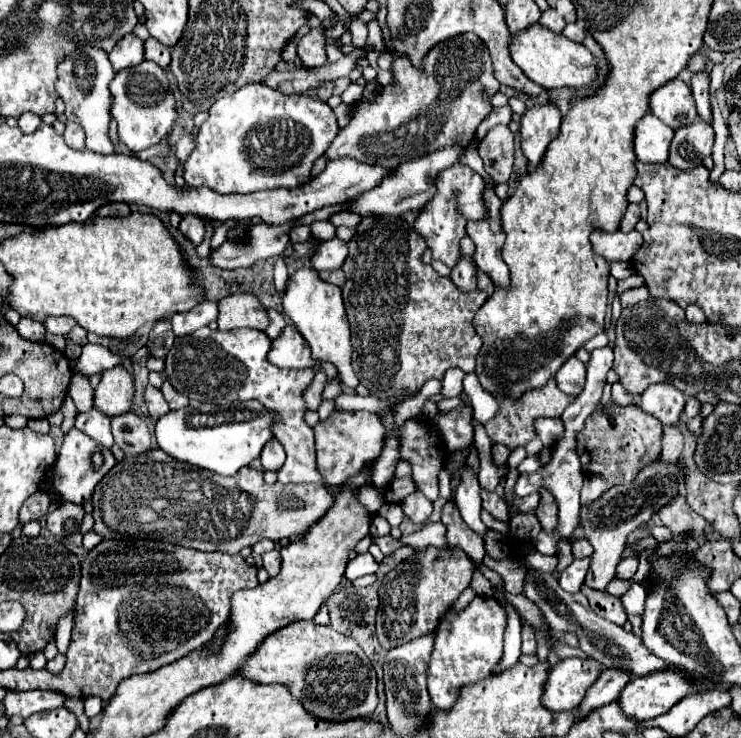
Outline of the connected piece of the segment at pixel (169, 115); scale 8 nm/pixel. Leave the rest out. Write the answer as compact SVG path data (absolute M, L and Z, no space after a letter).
M143 60L137 66L131 66L129 70L119 70L109 84L111 90L111 118L117 122L117 134L119 140L133 152L145 150L149 146L159 144L171 130L173 122L177 118L175 112L175 98L169 88L169 80L163 68L159 68L155 62Z

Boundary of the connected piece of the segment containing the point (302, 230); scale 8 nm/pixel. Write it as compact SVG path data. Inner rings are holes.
M295 226L291 232L289 232L289 240L291 242L305 242L311 238L311 228L309 226Z

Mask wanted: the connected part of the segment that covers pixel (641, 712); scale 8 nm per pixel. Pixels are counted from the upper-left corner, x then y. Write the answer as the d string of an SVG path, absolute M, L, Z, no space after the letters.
M669 666L665 670L655 670L653 674L647 674L647 676L641 676L641 678L633 678L625 690L621 692L621 708L627 716L631 716L633 720L651 720L651 718L657 718L661 714L665 714L671 706L675 706L679 700L683 700L687 694L691 694L695 690L695 684L697 680L701 680L701 676L697 674L689 674L687 670L683 668L677 668L677 666Z

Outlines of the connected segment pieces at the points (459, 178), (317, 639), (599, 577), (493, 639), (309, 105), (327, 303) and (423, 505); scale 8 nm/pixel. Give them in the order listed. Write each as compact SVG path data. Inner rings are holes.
M455 164L439 174L437 192L433 200L421 210L413 228L417 234L421 234L427 240L427 246L433 250L433 258L453 268L459 260L459 240L465 236L465 222L481 220L485 216L487 210L483 204L483 178L469 166ZM455 188L459 190L459 194L453 194Z
M313 620L293 622L269 634L237 674L257 684L287 686L293 698L305 704L309 714L329 722L365 718L377 708L377 676L361 646L351 636L331 626L319 626Z
M661 460L643 468L633 482L613 486L597 502L581 508L581 526L585 528L585 538L593 544L595 552L591 556L591 566L585 584L593 590L605 590L615 578L615 568L621 562L621 552L625 550L627 536L641 524L649 522L651 516L667 502L671 502L679 490L675 484L675 474L681 472L677 464L663 464Z
M475 596L459 614L445 614L437 626L433 656L429 662L429 694L431 702L449 710L457 702L463 686L479 682L491 674L503 654L503 634L507 626L507 610L493 596Z
M245 84L235 94L219 98L209 108L209 118L199 126L195 148L183 164L183 178L189 186L207 186L219 194L249 194L273 188L297 188L311 180L313 162L323 156L337 136L337 120L333 110L317 98L305 94L285 96L265 84Z
M301 268L289 278L289 284L283 296L283 310L291 318L291 322L297 326L297 330L303 334L307 344L311 346L313 360L331 362L337 368L339 378L349 388L355 388L359 380L351 366L353 344L351 344L351 330L345 316L343 298L341 298L341 288L329 282L323 282L313 268Z
M417 490L417 492L411 492L409 496L405 496L405 498L403 498L401 508L403 508L405 516L407 516L411 522L423 524L423 522L427 522L427 520L429 520L429 516L431 516L433 502L431 502L431 500L427 500L427 498Z

